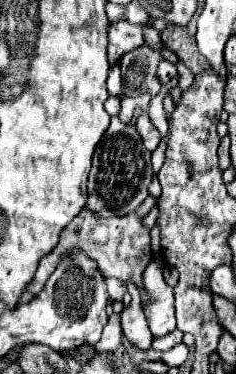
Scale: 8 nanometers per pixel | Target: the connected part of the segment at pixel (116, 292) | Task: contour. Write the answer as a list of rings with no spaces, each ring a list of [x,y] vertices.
[[[106,277],[106,287],[108,287],[108,295],[114,301],[122,301],[122,295],[126,293],[126,285],[114,277]]]

